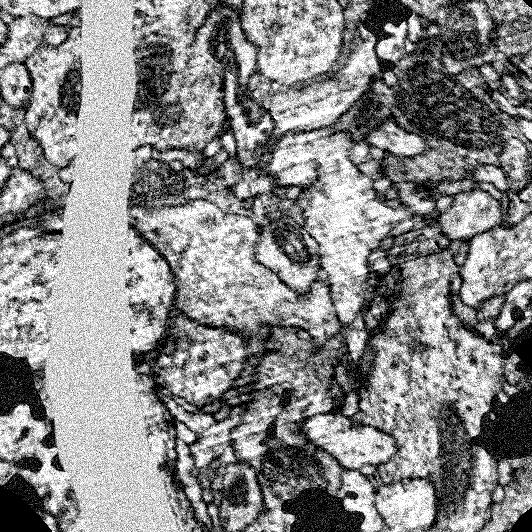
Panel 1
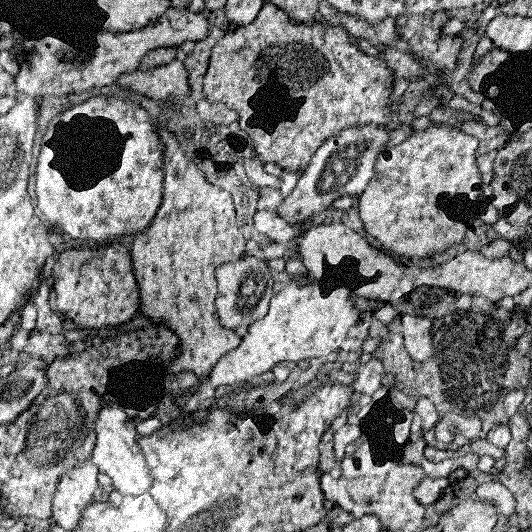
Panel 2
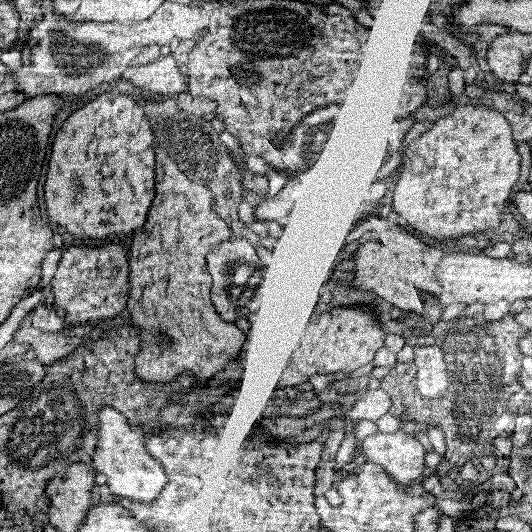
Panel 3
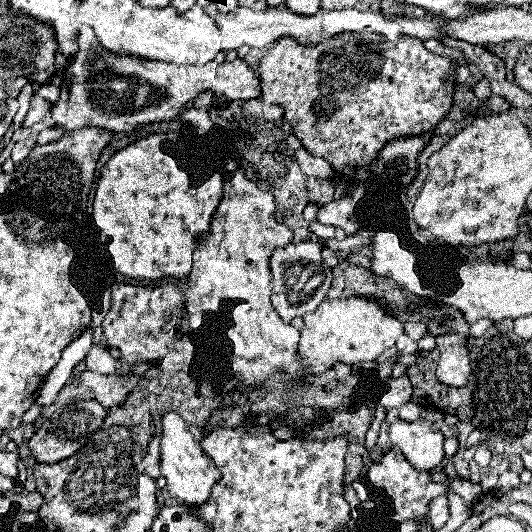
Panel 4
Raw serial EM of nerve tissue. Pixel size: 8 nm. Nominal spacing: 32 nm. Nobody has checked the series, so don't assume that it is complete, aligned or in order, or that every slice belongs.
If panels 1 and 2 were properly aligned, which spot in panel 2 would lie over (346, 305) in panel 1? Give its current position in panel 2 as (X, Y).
(227, 369)

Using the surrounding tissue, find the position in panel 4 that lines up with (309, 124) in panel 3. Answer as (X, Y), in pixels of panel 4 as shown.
(382, 153)

